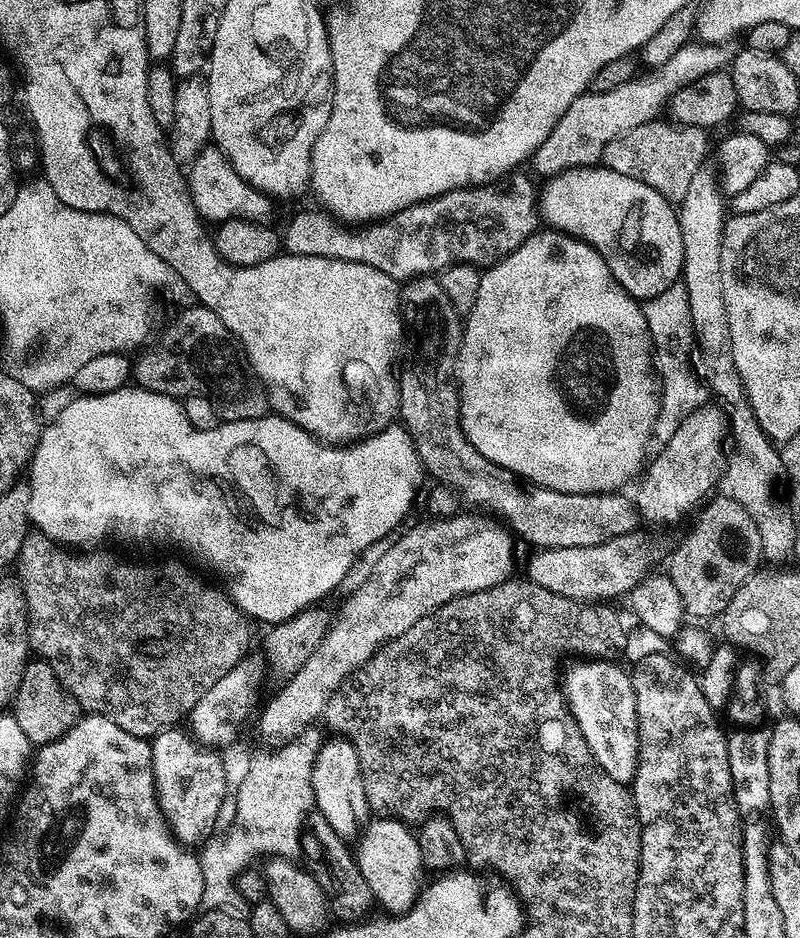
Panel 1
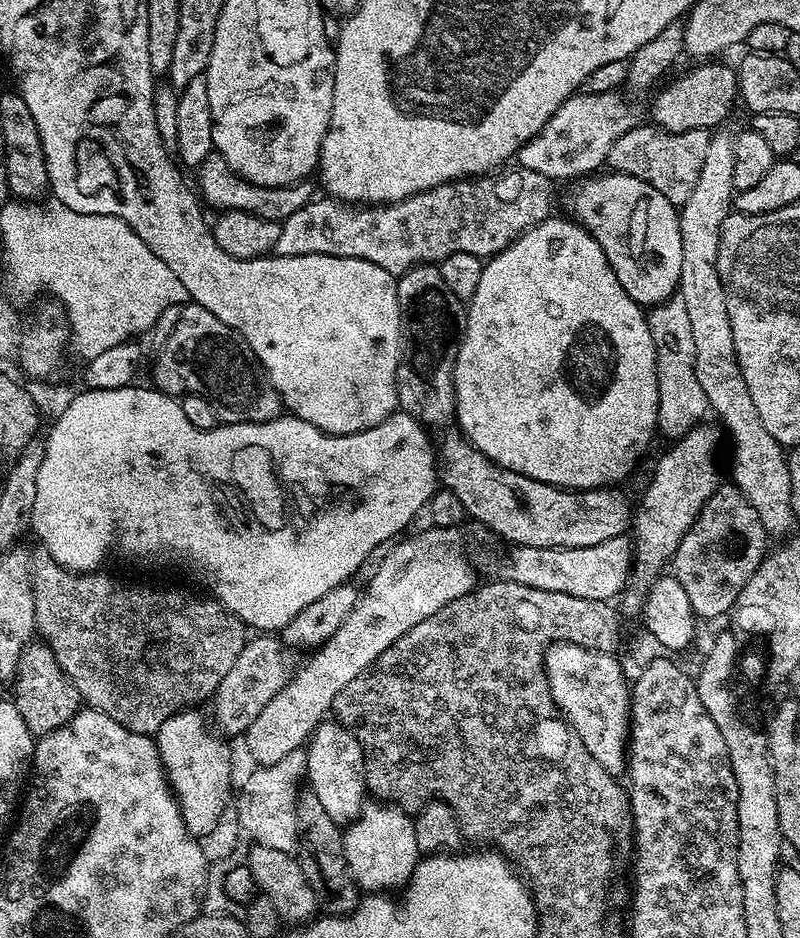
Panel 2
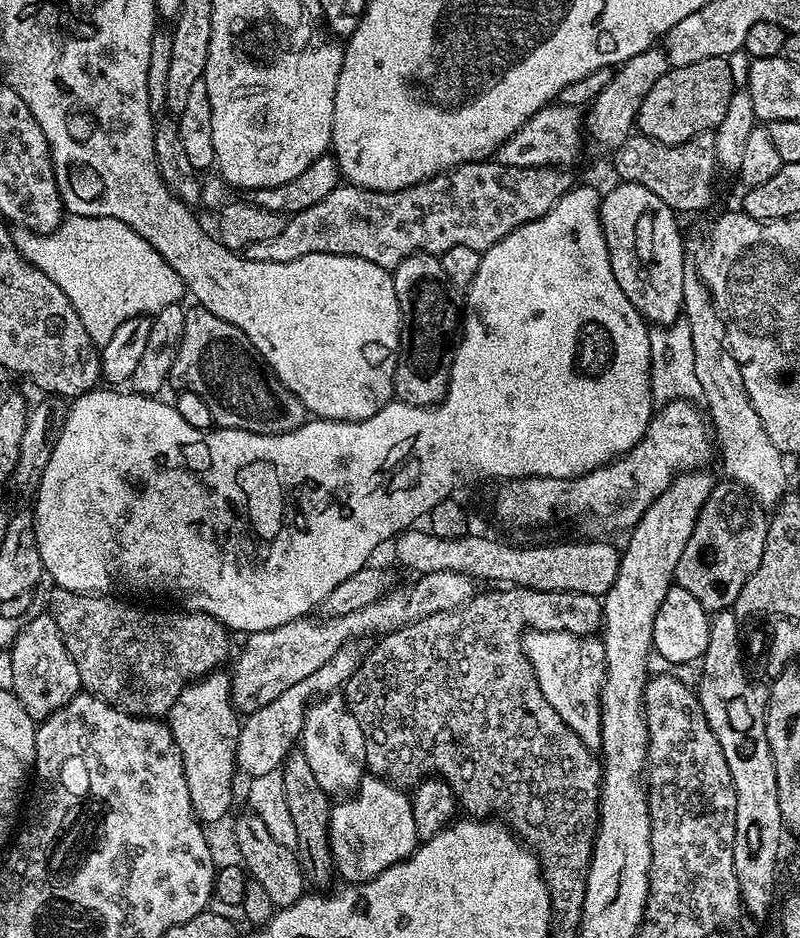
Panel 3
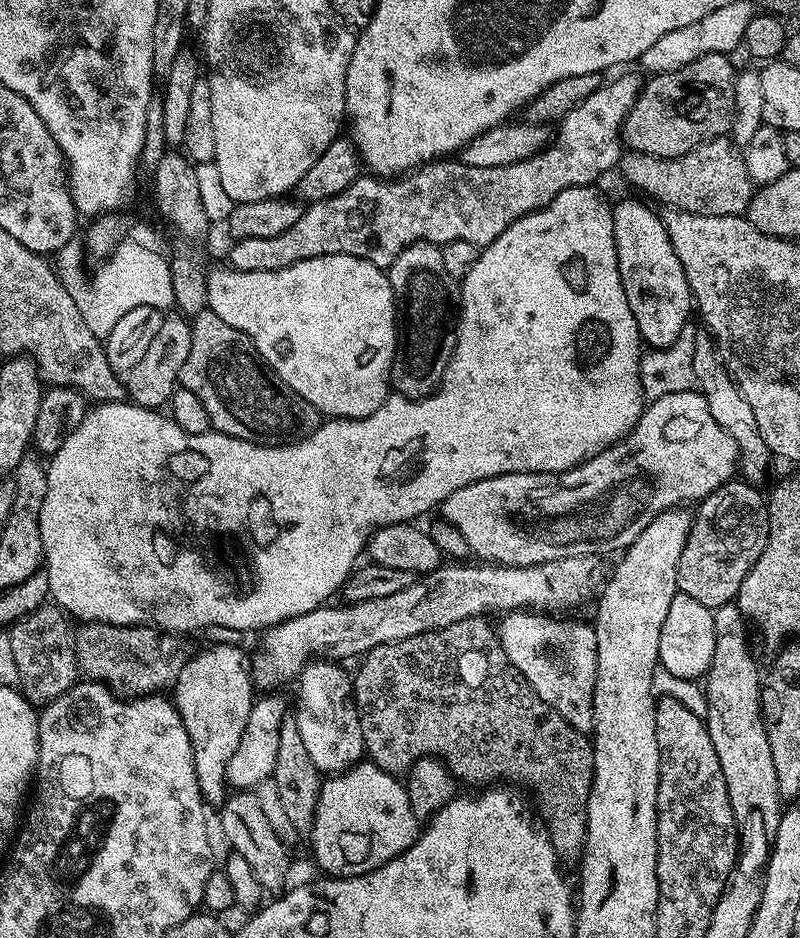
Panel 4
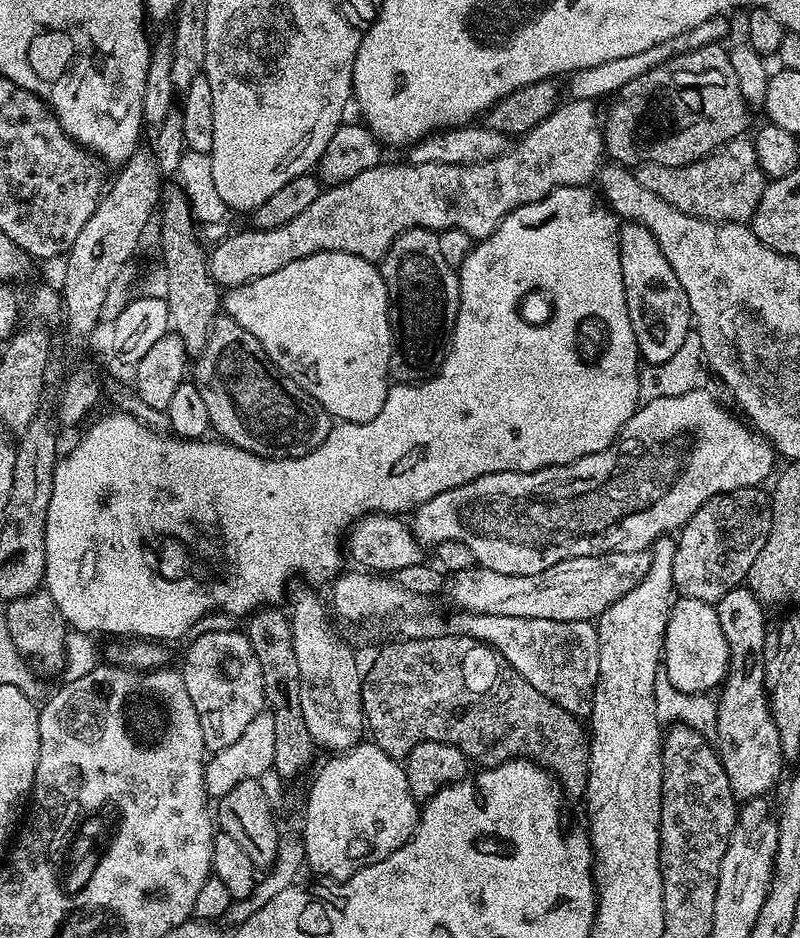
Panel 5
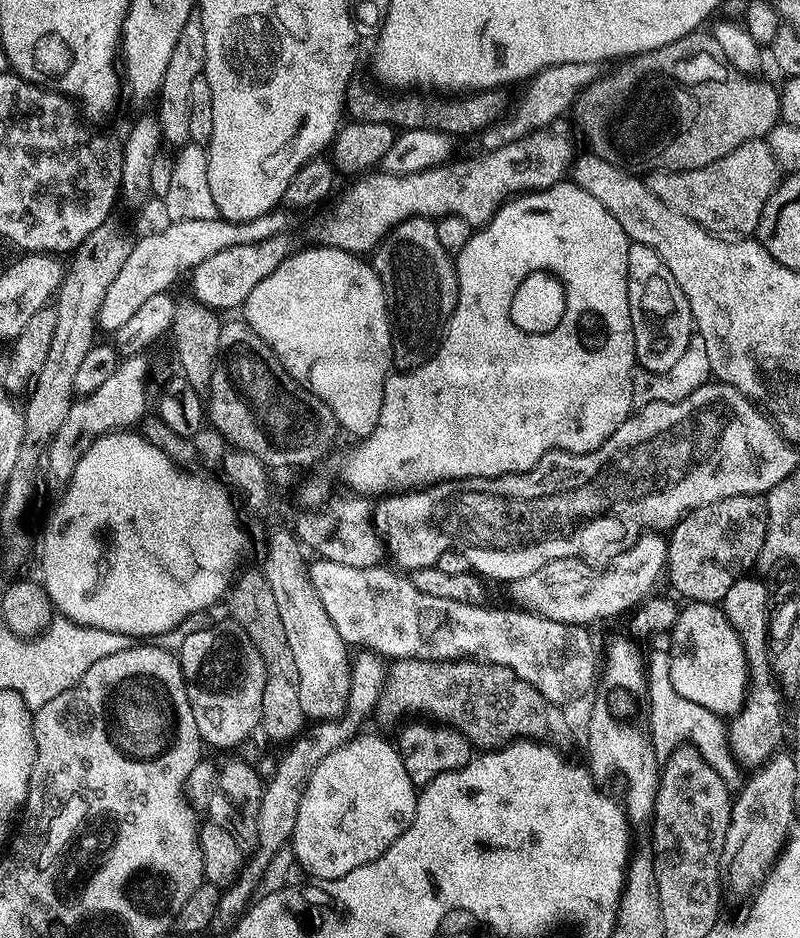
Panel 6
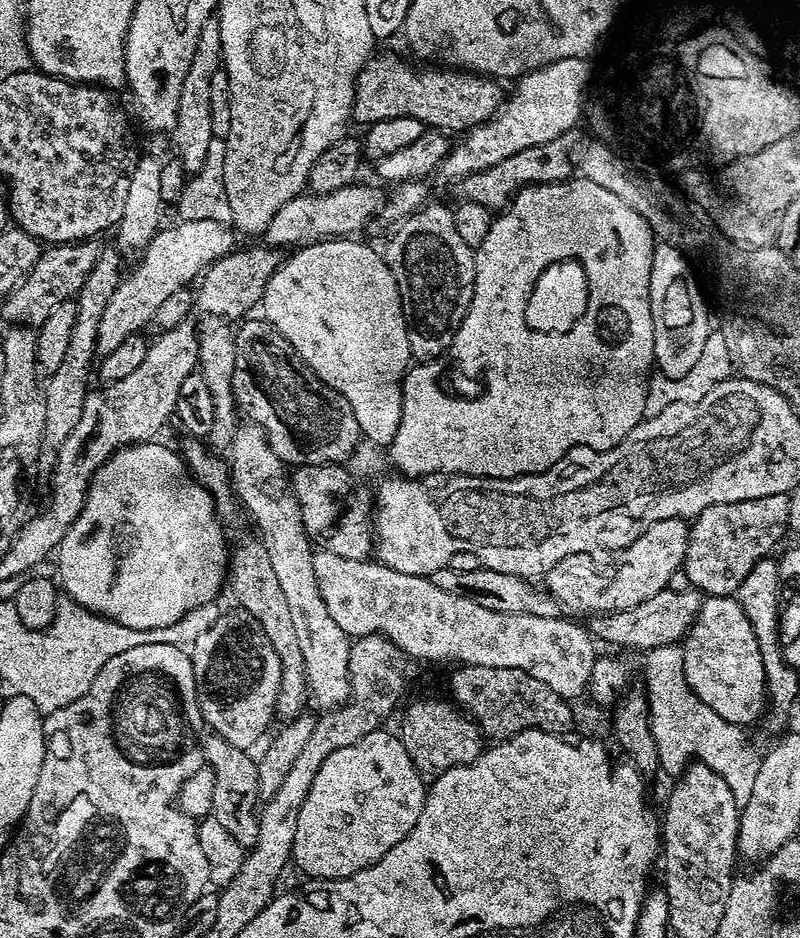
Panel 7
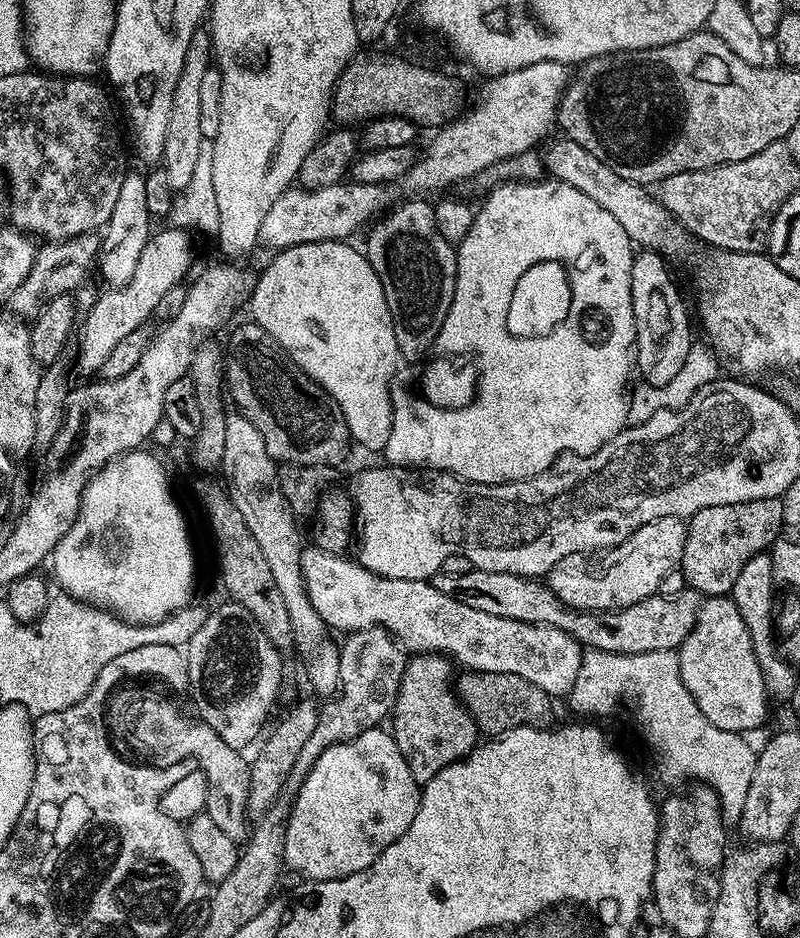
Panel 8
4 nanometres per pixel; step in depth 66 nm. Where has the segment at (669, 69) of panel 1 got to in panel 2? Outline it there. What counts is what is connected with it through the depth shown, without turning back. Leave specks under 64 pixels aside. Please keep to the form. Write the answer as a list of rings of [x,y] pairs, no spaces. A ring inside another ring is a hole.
[[[619,91],[607,92],[606,94],[584,92],[570,97],[549,118],[546,126],[542,126],[540,133],[533,140],[520,147],[518,153],[519,167],[534,170],[534,174],[542,174],[547,180],[553,182],[572,179],[575,181],[577,178],[599,173],[605,167],[612,143],[618,138],[622,138],[622,134],[626,134],[641,123],[639,114],[620,95]]]

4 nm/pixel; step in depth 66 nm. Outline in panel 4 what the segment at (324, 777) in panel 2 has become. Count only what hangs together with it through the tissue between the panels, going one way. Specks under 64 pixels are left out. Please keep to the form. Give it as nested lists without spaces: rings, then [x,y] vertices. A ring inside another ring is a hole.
[[[317,658],[309,662],[298,677],[300,689],[296,692],[294,719],[306,751],[321,774],[339,774],[361,763],[366,756],[352,680],[340,667],[327,658]]]

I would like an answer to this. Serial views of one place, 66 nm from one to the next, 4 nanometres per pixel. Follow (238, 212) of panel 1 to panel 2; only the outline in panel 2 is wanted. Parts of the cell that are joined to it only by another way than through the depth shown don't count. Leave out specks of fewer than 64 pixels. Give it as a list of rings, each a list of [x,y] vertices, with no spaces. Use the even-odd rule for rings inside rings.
[[[215,154],[206,157],[201,162],[198,175],[200,175],[198,192],[203,203],[209,209],[212,207],[225,212],[245,212],[267,220],[284,221],[286,218],[290,218],[290,214],[302,210],[302,206],[309,204],[317,195],[317,185],[315,183],[312,185],[313,181],[308,178],[300,180],[296,184],[287,184],[282,188],[267,188],[252,184],[249,180],[243,180],[234,170],[230,170],[228,163]]]

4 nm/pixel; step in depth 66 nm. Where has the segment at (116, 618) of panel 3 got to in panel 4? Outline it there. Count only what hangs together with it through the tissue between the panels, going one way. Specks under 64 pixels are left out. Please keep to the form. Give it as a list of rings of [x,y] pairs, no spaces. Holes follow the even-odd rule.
[[[84,622],[79,627],[74,632],[79,671],[87,679],[108,685],[124,698],[151,696],[171,689],[190,655],[190,649],[180,641],[183,639],[179,635],[162,632],[147,624]]]

